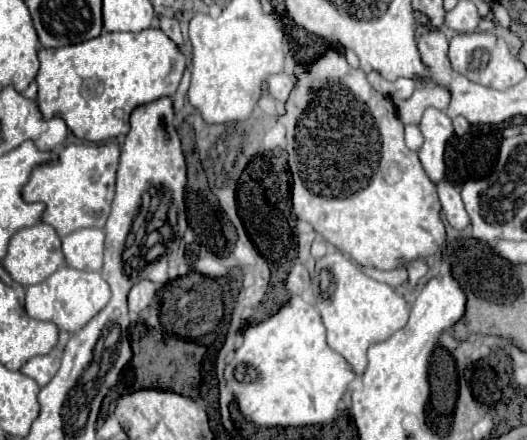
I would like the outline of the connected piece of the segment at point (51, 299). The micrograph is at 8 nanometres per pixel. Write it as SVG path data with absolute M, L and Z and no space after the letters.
M61 266L45 282L27 288L25 310L35 320L53 322L59 330L75 334L77 330L81 330L81 326L85 326L95 314L99 314L107 306L109 298L109 284L101 278L99 272L83 272L69 266Z

